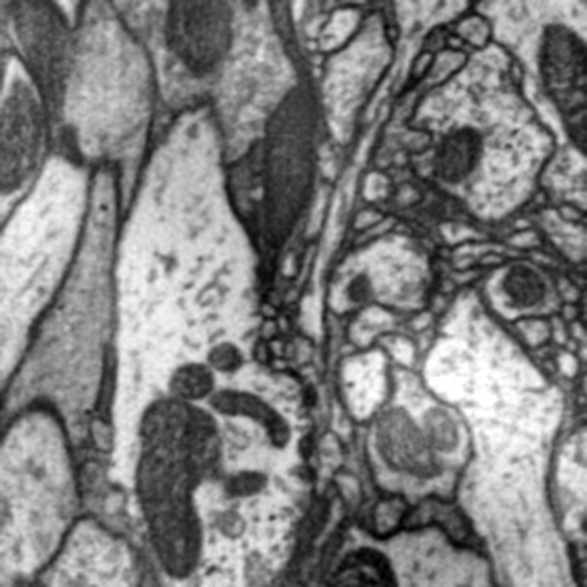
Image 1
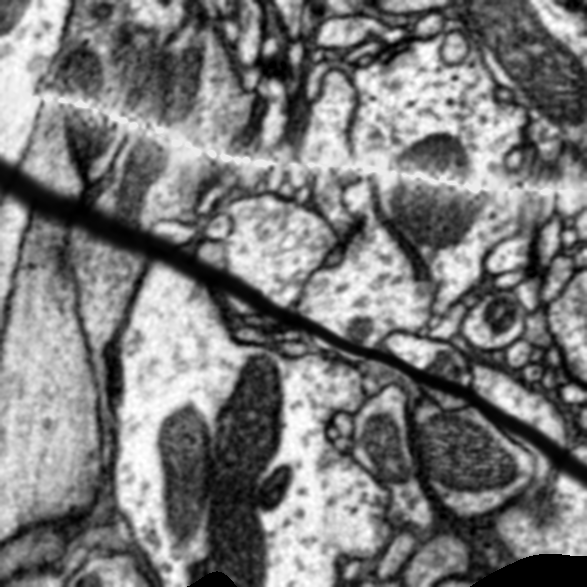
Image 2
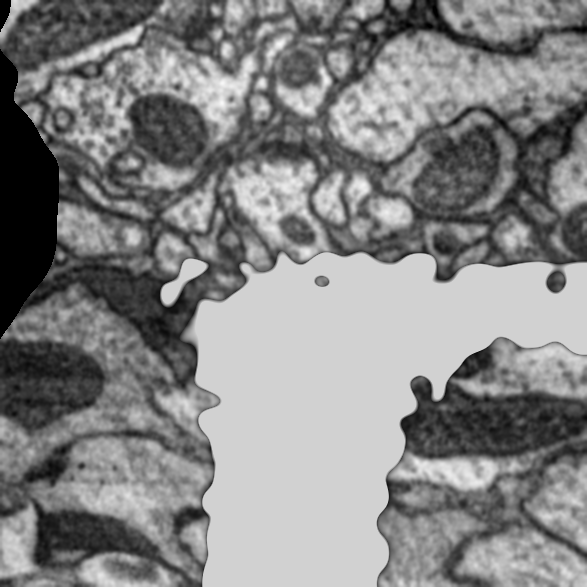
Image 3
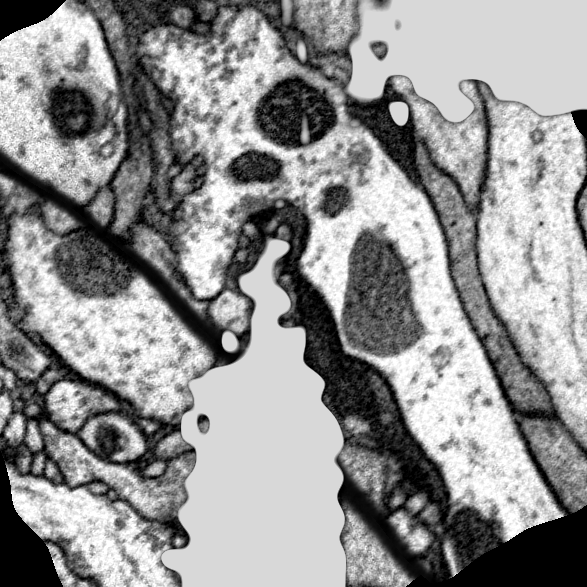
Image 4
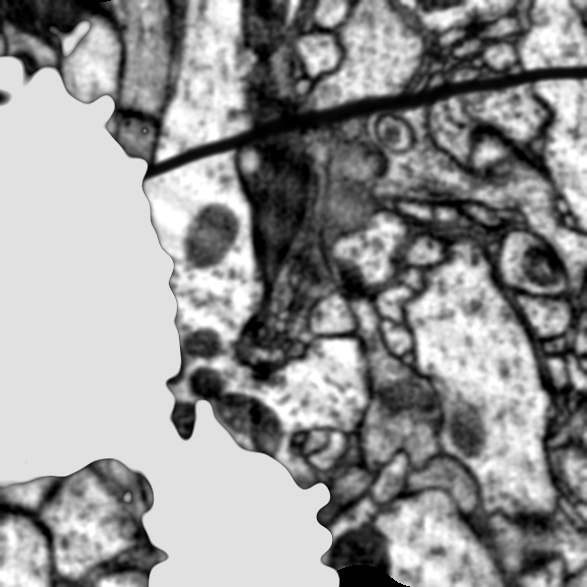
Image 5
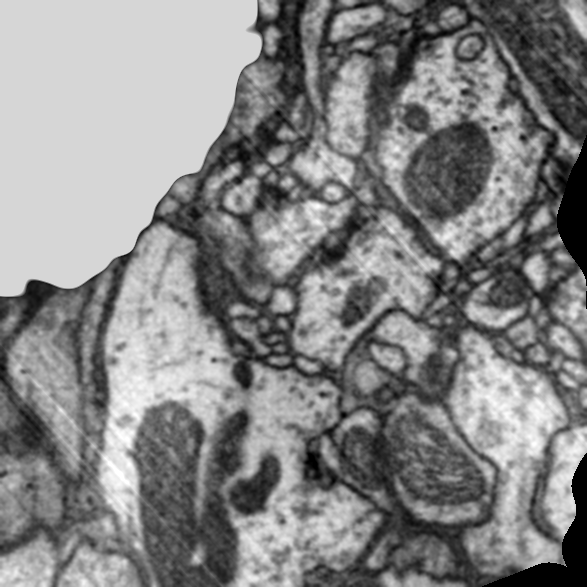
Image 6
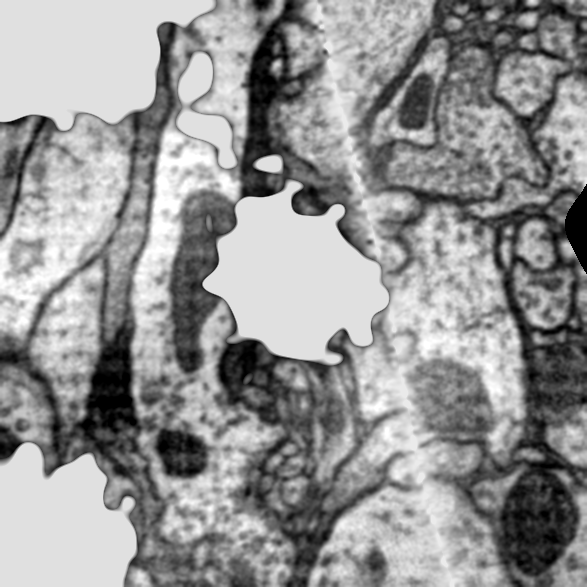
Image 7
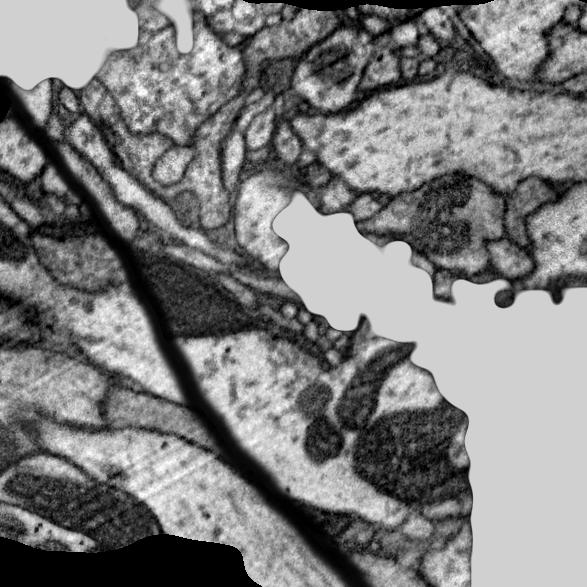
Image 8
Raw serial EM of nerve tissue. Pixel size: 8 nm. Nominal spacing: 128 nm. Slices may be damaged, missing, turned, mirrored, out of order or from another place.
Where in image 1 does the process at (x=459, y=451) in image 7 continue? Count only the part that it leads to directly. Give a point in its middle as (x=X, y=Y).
(x=431, y=511)

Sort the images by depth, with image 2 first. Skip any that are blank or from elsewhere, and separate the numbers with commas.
2, 6, 3, 1, 8, 5, 4, 7

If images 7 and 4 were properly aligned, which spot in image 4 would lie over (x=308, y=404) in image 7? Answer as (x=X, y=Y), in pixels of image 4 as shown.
(x=216, y=230)

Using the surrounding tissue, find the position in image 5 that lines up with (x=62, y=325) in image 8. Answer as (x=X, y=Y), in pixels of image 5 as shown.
(x=194, y=86)

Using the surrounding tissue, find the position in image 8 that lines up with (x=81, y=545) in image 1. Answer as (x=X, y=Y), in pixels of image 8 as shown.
(x=464, y=577)

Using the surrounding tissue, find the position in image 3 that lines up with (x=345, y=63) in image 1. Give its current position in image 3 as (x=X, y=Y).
(x=65, y=234)

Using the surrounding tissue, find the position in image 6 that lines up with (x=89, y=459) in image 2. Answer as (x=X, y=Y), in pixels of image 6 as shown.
(x=70, y=470)

